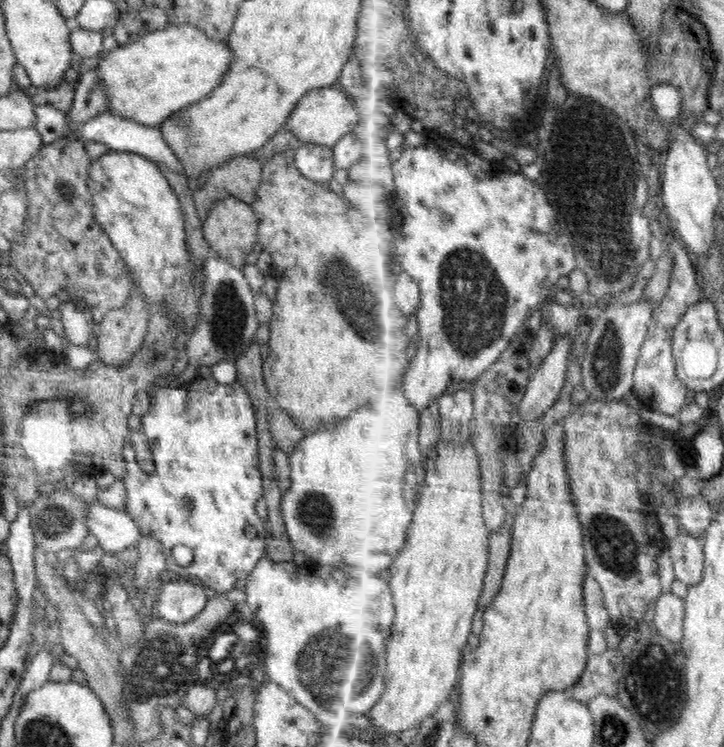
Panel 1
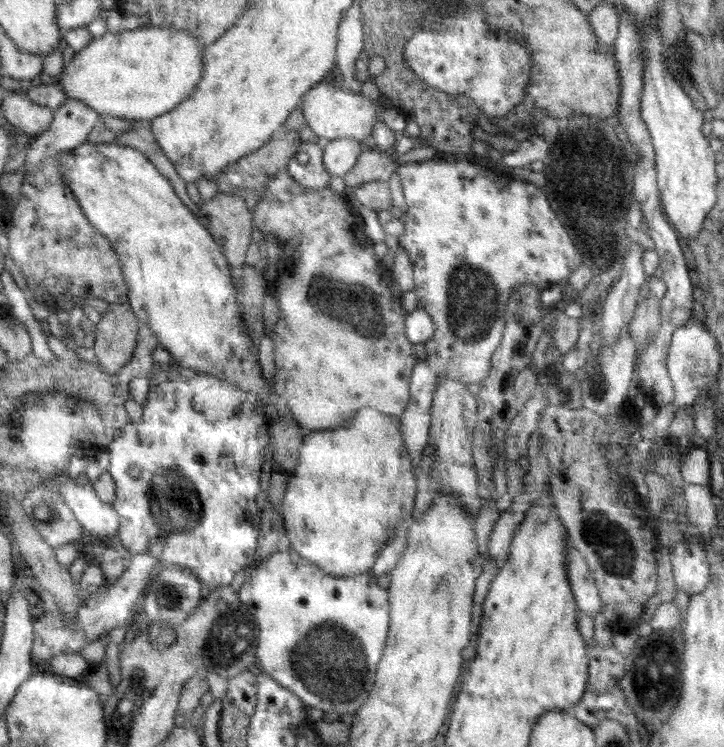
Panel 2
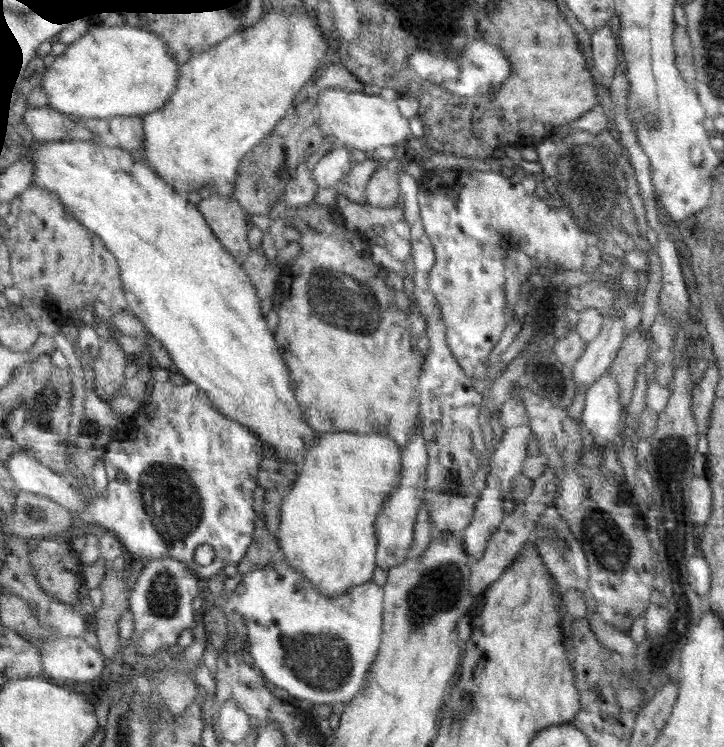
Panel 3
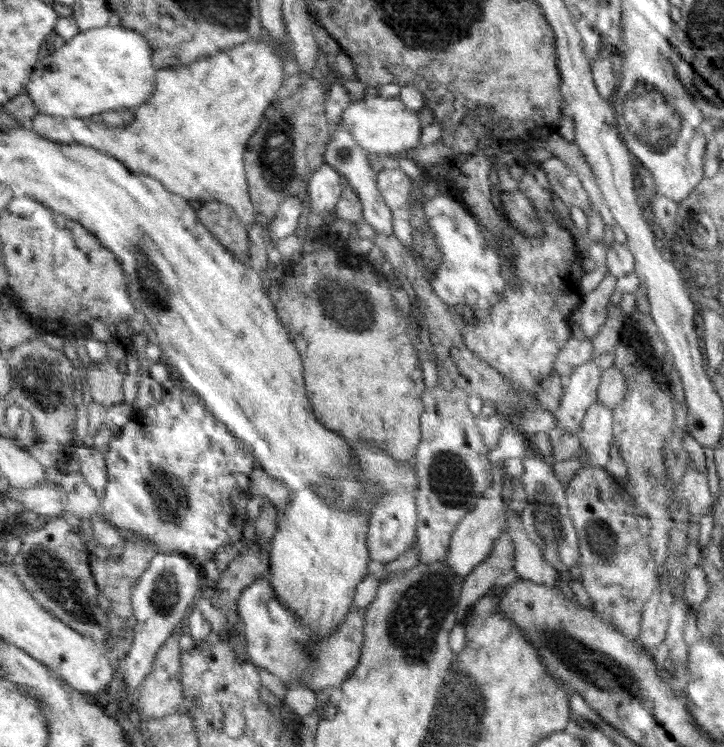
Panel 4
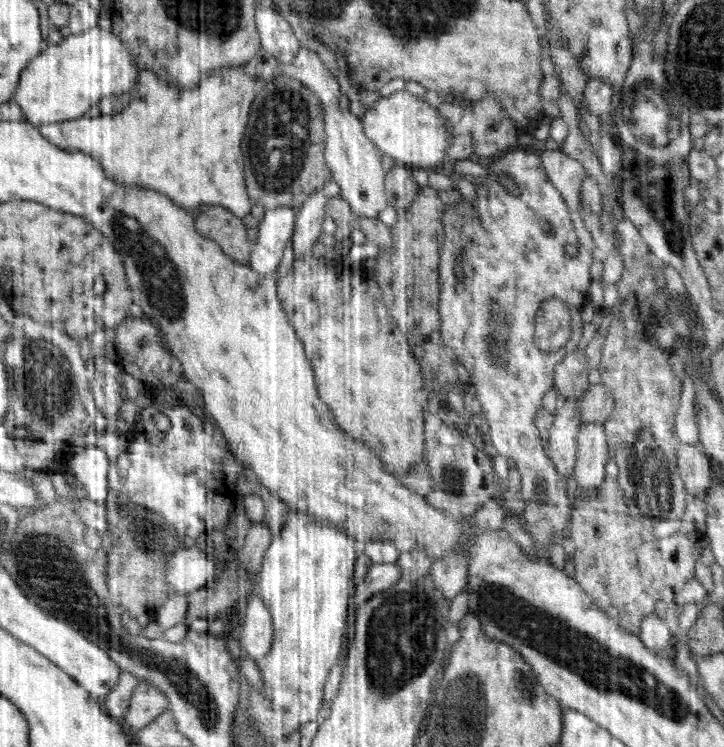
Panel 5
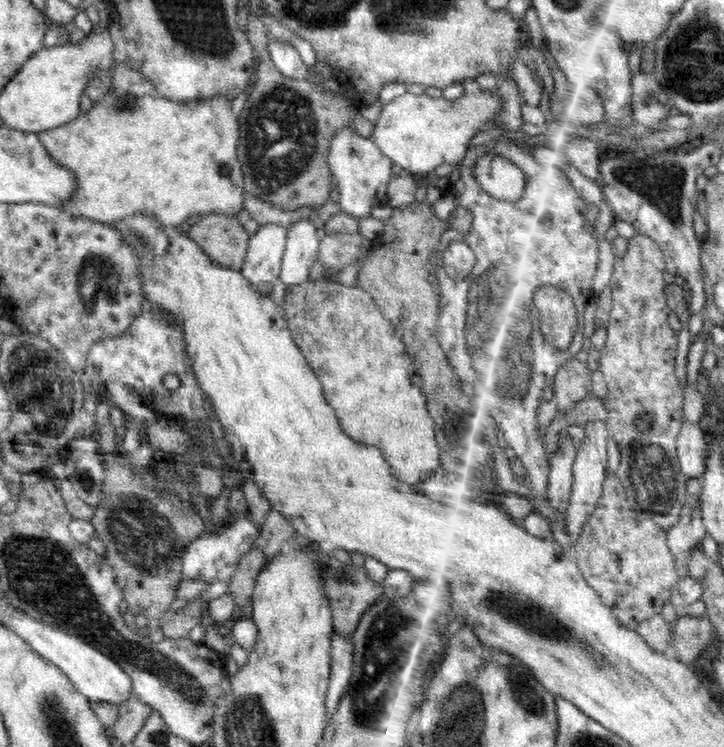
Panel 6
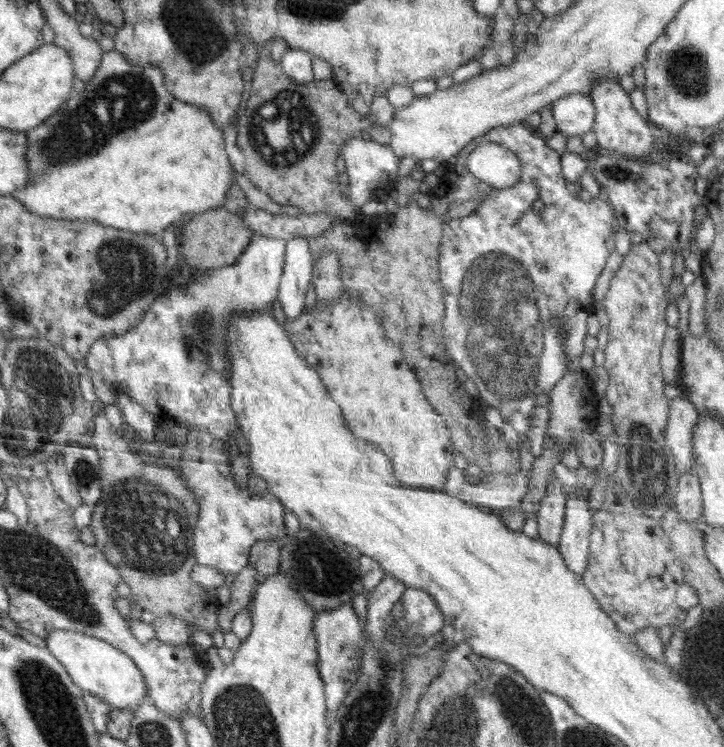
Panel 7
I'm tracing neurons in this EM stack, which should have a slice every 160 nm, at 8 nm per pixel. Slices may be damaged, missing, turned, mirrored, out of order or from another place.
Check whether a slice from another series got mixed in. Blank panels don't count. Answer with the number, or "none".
none

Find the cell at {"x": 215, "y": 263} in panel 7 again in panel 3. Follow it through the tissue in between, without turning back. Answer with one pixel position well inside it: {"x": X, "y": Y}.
{"x": 229, "y": 220}

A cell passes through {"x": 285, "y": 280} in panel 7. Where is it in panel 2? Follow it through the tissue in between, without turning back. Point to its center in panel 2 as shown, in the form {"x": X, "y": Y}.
{"x": 340, "y": 156}

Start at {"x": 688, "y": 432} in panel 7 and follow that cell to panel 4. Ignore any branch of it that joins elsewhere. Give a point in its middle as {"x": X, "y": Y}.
{"x": 696, "y": 491}

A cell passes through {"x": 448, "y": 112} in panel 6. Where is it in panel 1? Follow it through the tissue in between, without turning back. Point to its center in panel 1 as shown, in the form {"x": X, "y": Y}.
{"x": 325, "y": 117}

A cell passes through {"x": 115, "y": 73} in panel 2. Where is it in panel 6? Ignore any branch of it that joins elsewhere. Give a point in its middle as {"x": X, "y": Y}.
{"x": 47, "y": 92}

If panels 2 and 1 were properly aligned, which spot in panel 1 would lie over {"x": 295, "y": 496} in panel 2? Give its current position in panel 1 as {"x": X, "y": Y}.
{"x": 295, "y": 503}

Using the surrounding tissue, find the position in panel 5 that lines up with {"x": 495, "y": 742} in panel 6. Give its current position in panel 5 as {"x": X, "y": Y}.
{"x": 494, "y": 746}

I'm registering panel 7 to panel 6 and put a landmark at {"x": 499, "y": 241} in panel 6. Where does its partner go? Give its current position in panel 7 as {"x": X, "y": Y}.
{"x": 500, "y": 237}

